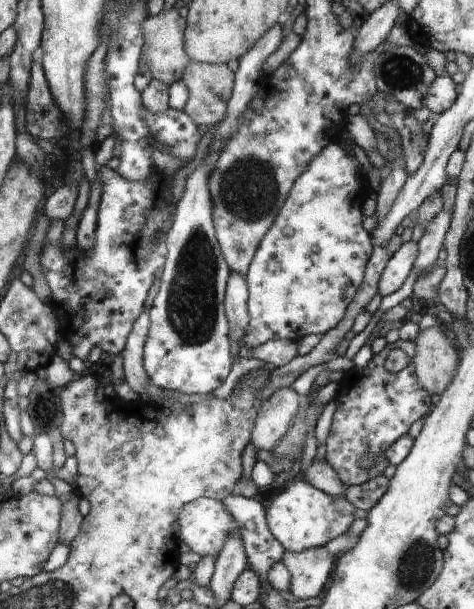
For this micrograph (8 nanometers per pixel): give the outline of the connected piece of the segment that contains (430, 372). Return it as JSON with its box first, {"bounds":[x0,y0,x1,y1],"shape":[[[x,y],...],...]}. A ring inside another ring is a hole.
{"bounds":[412,322,458,394],"shape":[[[440,322],[419,332],[413,340],[417,356],[412,362],[417,366],[417,378],[430,394],[442,394],[453,382],[454,370],[458,368],[458,356],[450,340],[444,336]]]}

